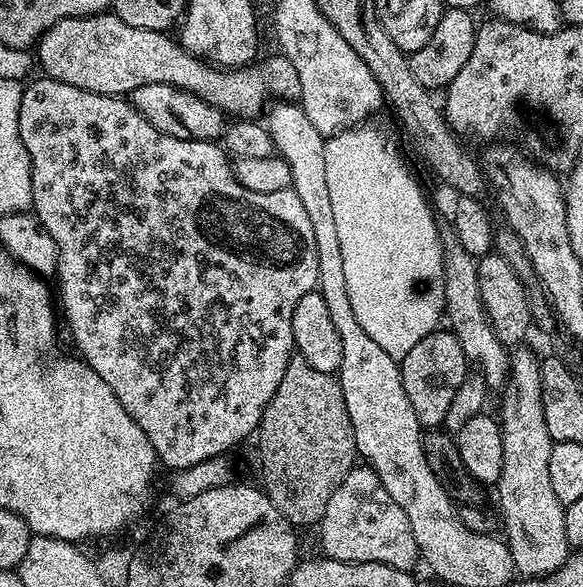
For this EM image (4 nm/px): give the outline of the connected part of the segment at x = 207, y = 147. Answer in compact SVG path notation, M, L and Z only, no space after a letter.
M38 76L35 82L27 81L22 91L20 100L20 140L24 140L24 148L30 157L30 171L32 172L32 213L38 219L38 225L45 230L46 234L52 236L52 240L58 245L58 268L56 279L58 278L58 290L62 293L62 302L60 298L60 310L66 313L66 322L70 325L70 334L74 337L74 342L78 345L81 357L87 366L93 368L96 376L112 392L116 392L116 400L140 424L144 436L152 444L155 454L158 455L161 465L167 466L167 471L173 472L192 468L192 464L200 464L209 458L221 458L227 453L229 446L234 446L237 442L242 442L246 437L253 435L257 431L258 425L262 422L264 408L272 400L276 388L280 388L280 380L284 380L284 372L288 368L290 359L295 357L294 337L292 336L292 312L296 312L296 304L300 296L311 293L318 285L318 261L316 260L316 236L312 236L312 223L308 220L308 212L304 212L304 204L300 204L300 196L296 196L294 189L281 190L280 192L248 192L236 180L234 168L227 151L223 149L217 141L197 142L191 138L177 138L168 136L156 128L136 108L122 96L111 96L109 94L97 94L88 92L84 88L76 88L72 84L64 84L60 80L52 80L45 76Z

